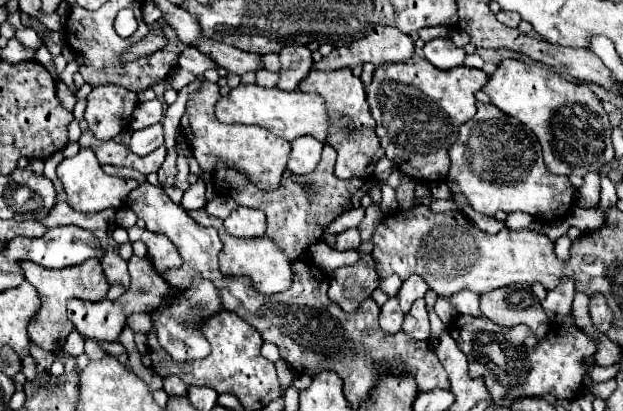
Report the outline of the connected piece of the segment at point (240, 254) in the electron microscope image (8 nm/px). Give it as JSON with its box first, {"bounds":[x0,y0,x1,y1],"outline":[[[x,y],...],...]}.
{"bounds":[189,209,291,293],"outline":[[[199,209],[199,211],[191,211],[189,213],[199,225],[205,225],[205,227],[215,227],[219,231],[219,239],[223,241],[223,249],[219,253],[219,265],[221,265],[221,271],[225,275],[247,275],[251,281],[253,281],[253,287],[261,293],[281,293],[285,291],[289,285],[291,285],[291,261],[289,257],[275,245],[273,239],[269,239],[267,235],[263,237],[255,237],[255,239],[243,239],[243,237],[231,237],[225,227],[223,227],[223,221],[217,219],[217,217],[211,217],[205,213],[205,209]]]}

